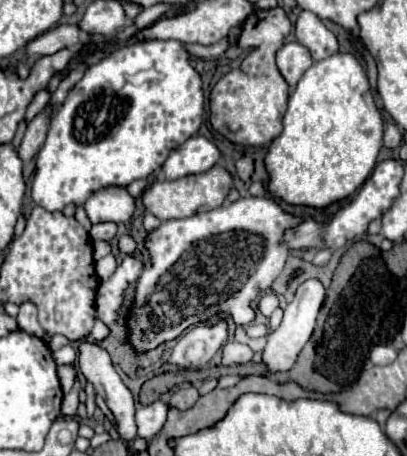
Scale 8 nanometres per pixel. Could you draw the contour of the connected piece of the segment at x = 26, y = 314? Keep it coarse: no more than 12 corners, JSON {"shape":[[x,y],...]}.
{"shape":[[24,302],[16,320],[22,332],[38,338],[36,304]]}

